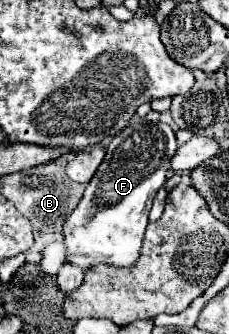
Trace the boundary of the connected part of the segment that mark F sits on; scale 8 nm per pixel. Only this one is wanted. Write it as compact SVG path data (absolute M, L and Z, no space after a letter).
M137 114L121 134L113 136L107 154L87 184L87 190L65 222L67 260L87 270L95 264L131 266L139 258L145 226L149 224L149 210L157 190L165 184L169 158L177 150L177 140L171 126L159 122L145 122Z

